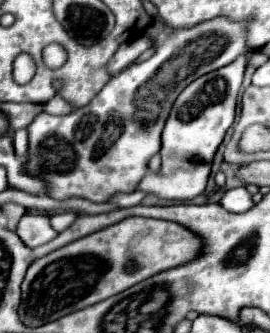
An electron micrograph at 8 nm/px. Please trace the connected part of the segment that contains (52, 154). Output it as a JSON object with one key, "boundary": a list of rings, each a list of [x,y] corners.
{"boundary":[[[224,17],[206,21],[194,29],[170,29],[168,25],[152,23],[148,35],[152,37],[154,45],[158,45],[156,53],[146,61],[130,65],[116,73],[86,107],[74,109],[68,115],[40,113],[28,125],[28,161],[24,165],[24,171],[46,181],[48,197],[56,201],[82,197],[94,203],[104,203],[110,201],[110,197],[116,193],[136,191],[138,183],[148,171],[148,161],[160,151],[160,133],[178,93],[182,93],[182,89],[196,77],[216,71],[232,63],[236,57],[250,57],[250,49],[246,49],[246,31],[242,25],[234,25]]]}

